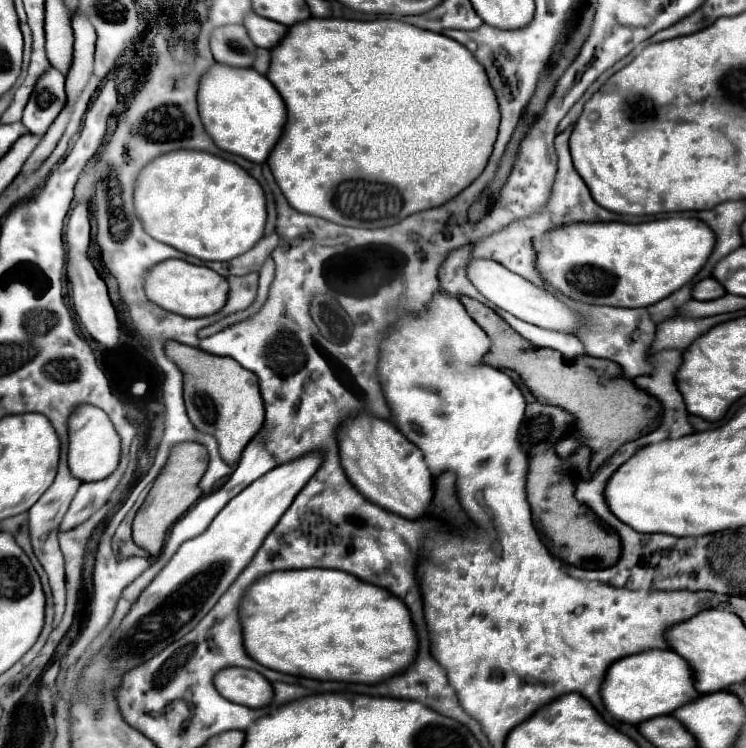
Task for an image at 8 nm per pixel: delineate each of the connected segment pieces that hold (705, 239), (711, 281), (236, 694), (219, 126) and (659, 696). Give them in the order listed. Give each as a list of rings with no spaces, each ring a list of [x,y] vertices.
[[[661,218],[643,224],[591,222],[551,230],[537,240],[537,270],[557,290],[587,304],[651,306],[691,282],[717,238],[697,218]]]
[[[705,278],[701,282],[695,284],[693,288],[693,298],[695,300],[715,300],[715,298],[721,298],[725,294],[725,288],[715,280],[715,278]]]
[[[225,668],[215,676],[215,688],[223,698],[247,708],[263,708],[273,700],[273,686],[249,668]]]
[[[213,64],[201,78],[197,102],[199,116],[205,122],[205,130],[209,130],[213,142],[221,150],[243,156],[255,164],[263,164],[269,158],[273,144],[279,142],[285,130],[287,110],[283,98],[277,94],[273,84],[253,68],[241,70]]]
[[[649,650],[645,654],[633,654],[613,662],[609,674],[605,674],[605,686],[601,686],[601,698],[607,712],[625,724],[641,724],[645,720],[673,714],[677,708],[699,698],[693,684],[693,670],[685,658],[673,650]]]

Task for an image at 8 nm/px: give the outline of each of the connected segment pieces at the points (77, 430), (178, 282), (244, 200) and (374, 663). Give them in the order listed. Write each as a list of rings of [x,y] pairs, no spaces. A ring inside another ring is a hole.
[[[79,406],[69,418],[69,468],[71,474],[83,482],[97,482],[109,478],[121,460],[121,438],[109,416],[95,406]]]
[[[165,260],[149,270],[149,276],[145,278],[145,292],[149,292],[151,302],[161,304],[169,312],[189,318],[203,318],[217,314],[227,304],[229,282],[207,266],[189,264],[185,260]]]
[[[177,150],[149,162],[137,176],[135,206],[147,234],[199,260],[227,262],[245,254],[263,238],[267,222],[267,202],[259,182],[235,162],[209,152]]]
[[[307,568],[267,574],[247,590],[241,602],[241,624],[245,630],[245,650],[253,660],[299,678],[379,684],[401,674],[417,656],[417,632],[405,602],[381,586],[339,570]]]

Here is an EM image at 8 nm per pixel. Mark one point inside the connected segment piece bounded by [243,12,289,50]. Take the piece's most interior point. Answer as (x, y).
(265, 33)

